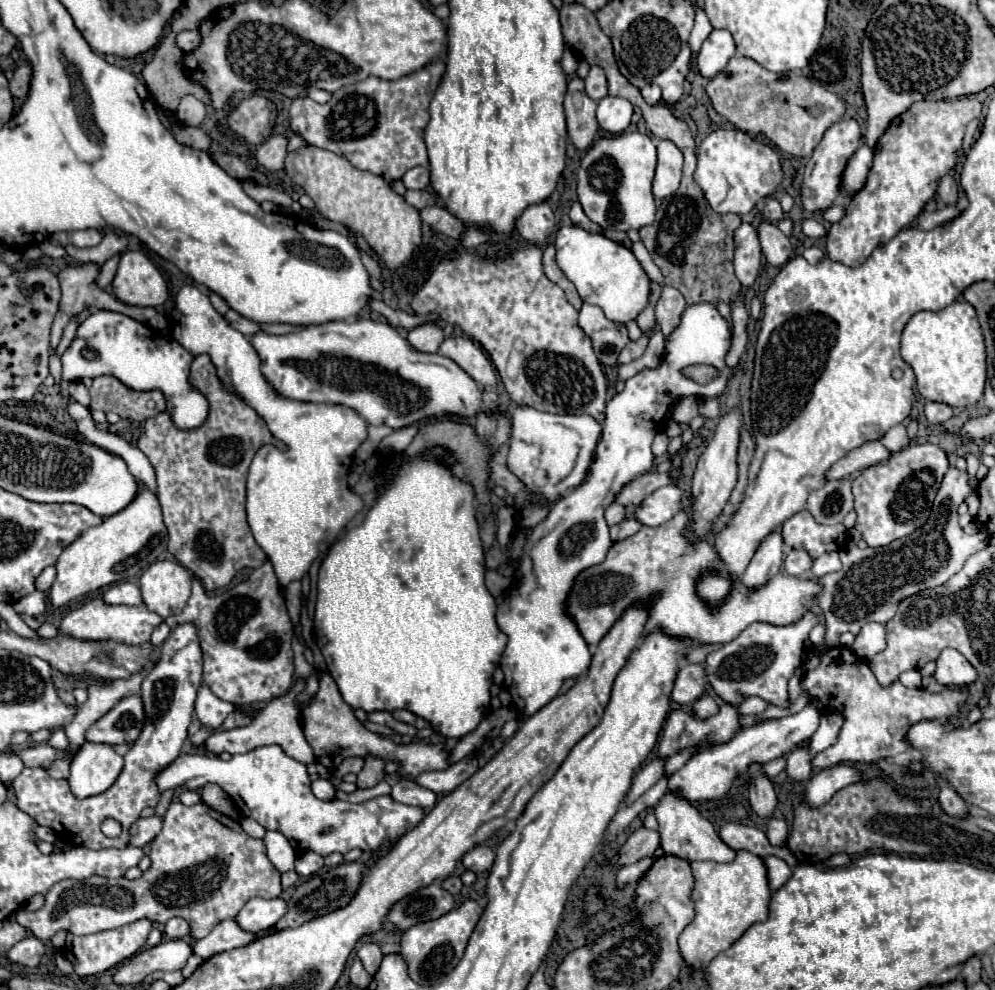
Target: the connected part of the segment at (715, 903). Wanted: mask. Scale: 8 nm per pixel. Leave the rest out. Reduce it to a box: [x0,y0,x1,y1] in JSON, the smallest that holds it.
[679,850,771,970]

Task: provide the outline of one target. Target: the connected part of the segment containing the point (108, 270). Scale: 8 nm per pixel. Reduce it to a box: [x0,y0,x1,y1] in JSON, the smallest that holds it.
[95,256,119,288]

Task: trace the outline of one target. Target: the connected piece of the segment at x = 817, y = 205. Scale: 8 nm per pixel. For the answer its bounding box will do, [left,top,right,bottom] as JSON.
[801,118,859,212]

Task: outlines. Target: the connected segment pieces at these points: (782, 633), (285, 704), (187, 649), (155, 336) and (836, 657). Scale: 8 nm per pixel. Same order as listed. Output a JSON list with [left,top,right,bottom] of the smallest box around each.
[[705,612,817,706],[205,678,315,764],[13,622,203,850],[61,310,205,430],[803,646,967,768]]

